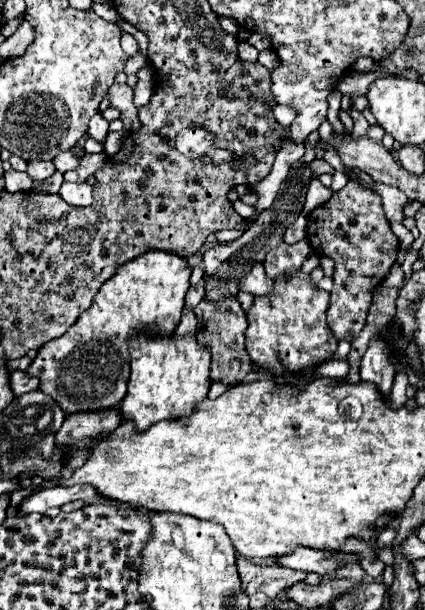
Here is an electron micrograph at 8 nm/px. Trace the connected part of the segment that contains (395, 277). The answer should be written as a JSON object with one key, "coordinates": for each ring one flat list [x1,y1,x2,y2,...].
{"coordinates":[[394,266,394,270,384,278,384,282,382,282,382,286,394,286,394,288,400,288,402,284,404,284,404,280,406,280,406,276,404,276,404,272,402,272,402,268,396,268]]}

